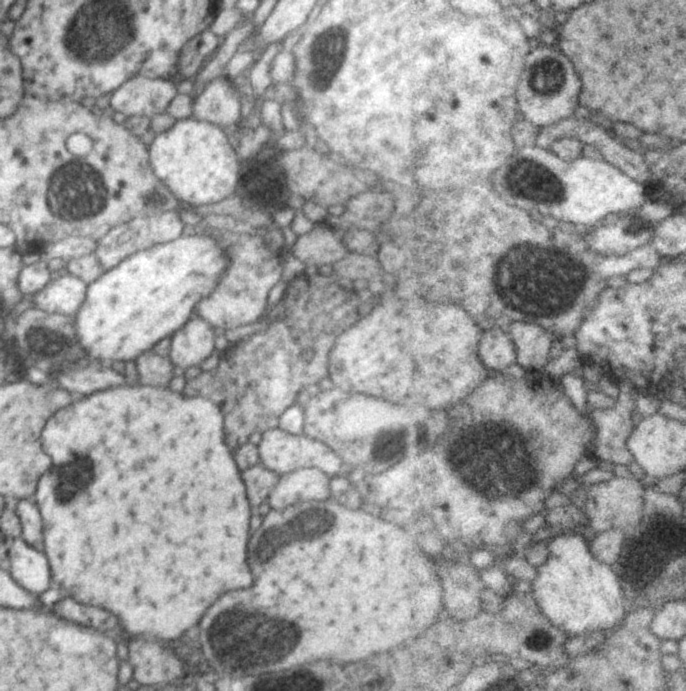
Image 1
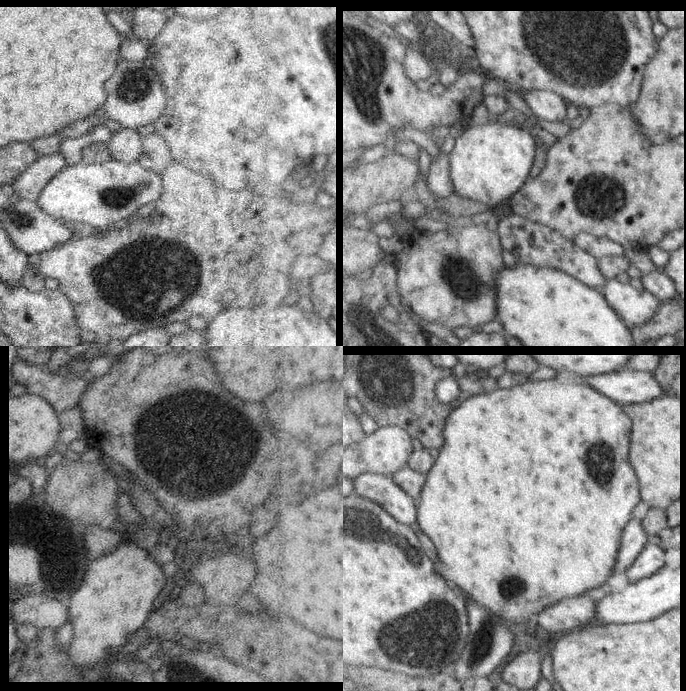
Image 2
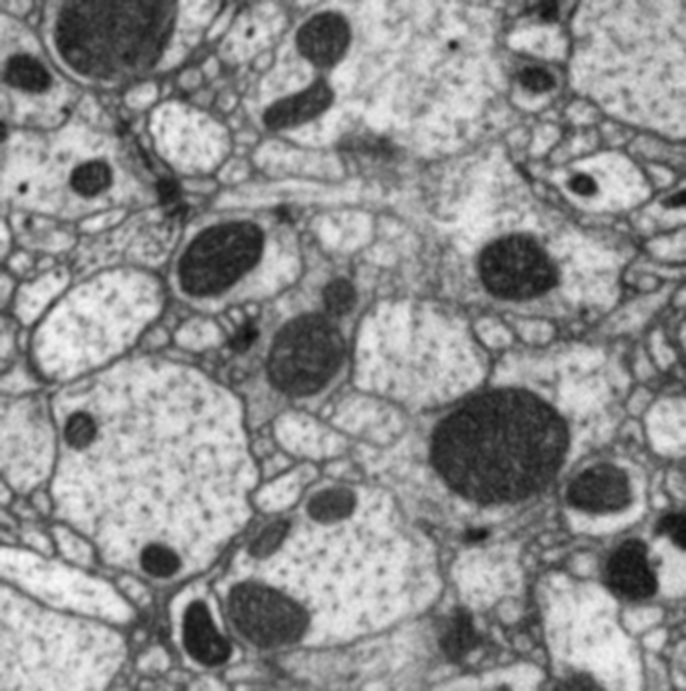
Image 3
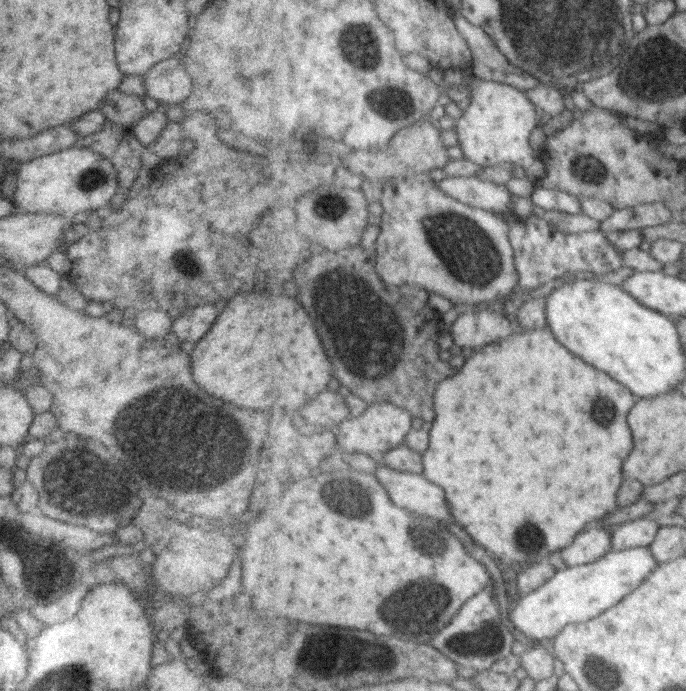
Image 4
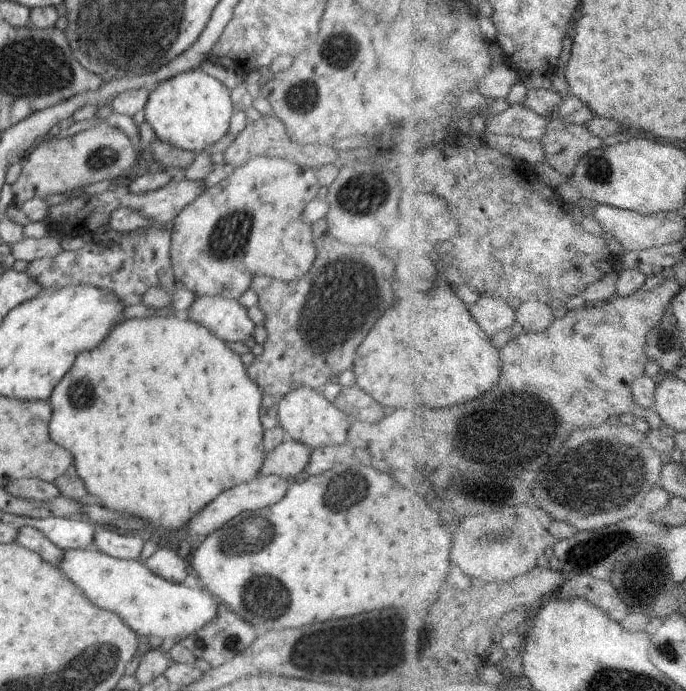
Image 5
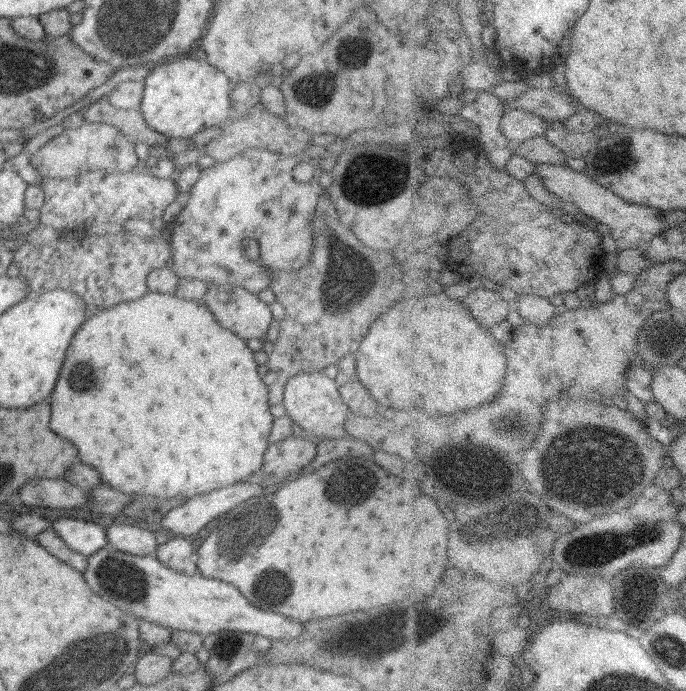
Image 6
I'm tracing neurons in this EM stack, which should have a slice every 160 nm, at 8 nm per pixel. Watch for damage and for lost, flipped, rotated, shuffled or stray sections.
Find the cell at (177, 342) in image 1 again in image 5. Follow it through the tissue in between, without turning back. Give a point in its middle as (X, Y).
(225, 318)

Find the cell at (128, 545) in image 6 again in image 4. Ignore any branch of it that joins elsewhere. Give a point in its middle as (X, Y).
(594, 542)

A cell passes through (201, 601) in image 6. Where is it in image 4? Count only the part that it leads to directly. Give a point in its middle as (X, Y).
(575, 595)

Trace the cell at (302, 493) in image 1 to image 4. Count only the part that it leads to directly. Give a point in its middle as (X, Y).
(414, 493)

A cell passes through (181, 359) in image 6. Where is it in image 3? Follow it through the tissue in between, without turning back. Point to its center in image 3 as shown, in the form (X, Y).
(155, 467)

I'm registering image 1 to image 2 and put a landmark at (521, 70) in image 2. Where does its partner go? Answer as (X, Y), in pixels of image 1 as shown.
(162, 59)

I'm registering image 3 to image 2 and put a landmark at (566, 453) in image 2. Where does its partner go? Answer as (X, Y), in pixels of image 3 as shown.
(112, 444)

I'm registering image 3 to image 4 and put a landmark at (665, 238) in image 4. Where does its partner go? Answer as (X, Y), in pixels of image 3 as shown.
(20, 238)

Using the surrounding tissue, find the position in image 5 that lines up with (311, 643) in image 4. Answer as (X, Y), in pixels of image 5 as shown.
(374, 643)

